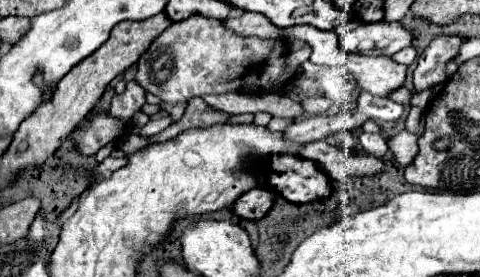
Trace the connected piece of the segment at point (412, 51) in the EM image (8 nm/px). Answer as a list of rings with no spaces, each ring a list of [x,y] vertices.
[[[410,46],[410,48],[404,48],[404,50],[400,50],[396,56],[392,56],[396,62],[400,62],[400,64],[406,64],[406,66],[410,66],[414,60],[416,60],[416,56],[418,56],[418,52],[416,52],[416,48],[414,46]]]

